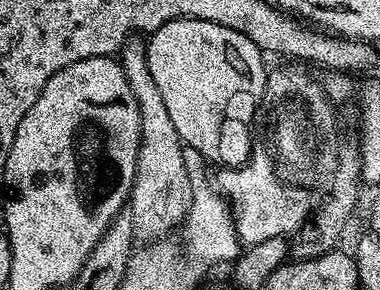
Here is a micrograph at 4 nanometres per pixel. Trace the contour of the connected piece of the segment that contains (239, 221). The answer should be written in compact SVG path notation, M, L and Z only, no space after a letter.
M289 65L271 69L268 73L258 108L262 122L260 124L259 121L259 128L253 137L247 163L239 168L217 171L215 183L232 209L236 235L244 246L266 242L275 236L293 236L307 227L316 228L316 219L324 216L324 208L332 208L332 192L336 192L336 176L340 176L340 156L344 156L344 152L360 156L359 141L354 138L348 120L349 105L333 104L325 87L302 69L305 67Z

